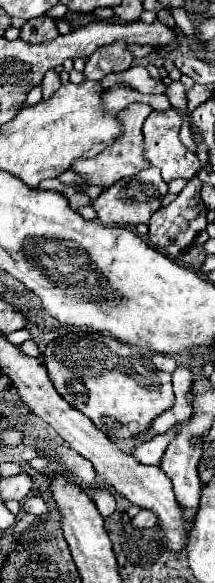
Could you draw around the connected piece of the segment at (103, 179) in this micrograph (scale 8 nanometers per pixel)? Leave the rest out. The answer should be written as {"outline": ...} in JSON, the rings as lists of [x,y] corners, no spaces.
{"outline":[[[131,103],[131,105],[127,105],[117,115],[117,121],[121,123],[123,131],[113,141],[113,145],[109,145],[105,151],[101,151],[99,155],[95,155],[91,159],[75,159],[73,165],[71,165],[71,169],[77,175],[81,175],[87,181],[87,185],[109,187],[115,181],[119,181],[123,177],[129,177],[129,175],[135,175],[135,173],[139,173],[139,169],[149,167],[149,163],[143,159],[143,135],[141,135],[141,127],[143,127],[143,121],[149,117],[151,111],[153,111],[151,105],[145,105],[145,103]]]}

